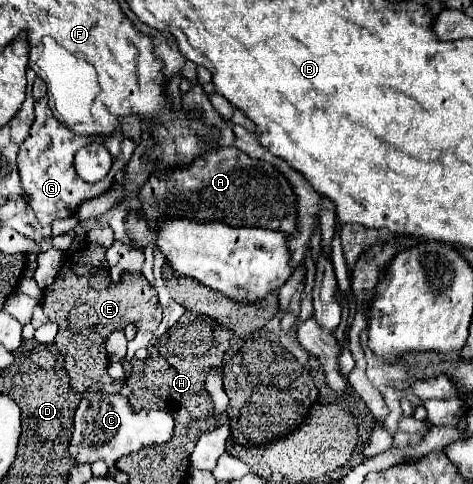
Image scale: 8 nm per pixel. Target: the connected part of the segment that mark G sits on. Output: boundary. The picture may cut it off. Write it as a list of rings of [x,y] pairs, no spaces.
[[[36,78],[34,82],[34,110],[36,110],[36,120],[30,126],[30,134],[26,138],[26,142],[22,144],[22,150],[18,152],[18,170],[20,170],[20,180],[24,186],[24,192],[30,196],[30,206],[36,212],[36,218],[42,226],[52,226],[54,220],[64,220],[76,214],[78,206],[84,200],[96,198],[98,194],[104,194],[112,184],[114,184],[114,174],[122,170],[122,162],[118,160],[118,156],[124,156],[124,166],[128,164],[130,156],[134,154],[136,146],[140,144],[140,124],[136,118],[124,118],[122,126],[118,128],[118,132],[114,136],[110,136],[110,140],[120,136],[120,144],[114,142],[110,144],[110,152],[114,156],[114,164],[108,172],[108,176],[96,184],[88,184],[82,178],[78,178],[76,170],[74,170],[74,154],[86,146],[88,142],[96,140],[96,138],[86,138],[86,136],[76,136],[70,134],[70,130],[66,130],[66,126],[62,126],[54,114],[48,108],[48,96],[46,96],[46,84]]]

